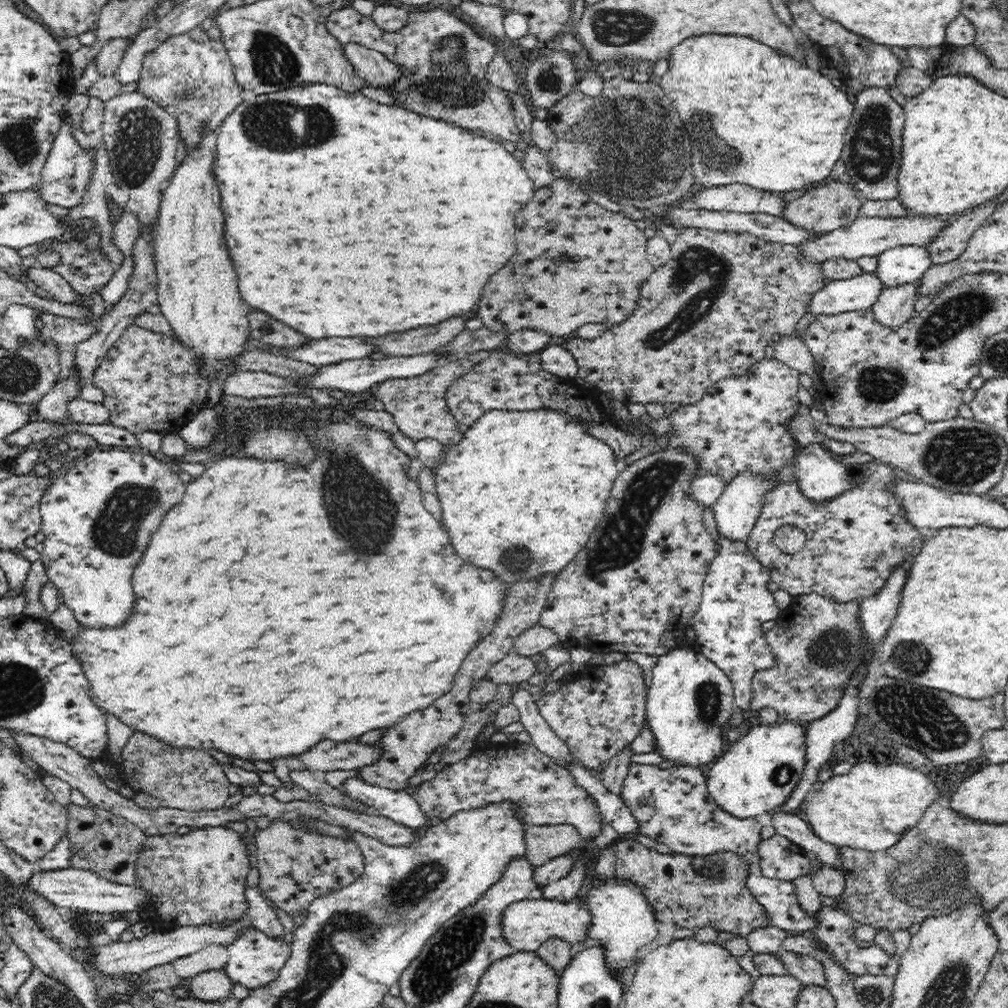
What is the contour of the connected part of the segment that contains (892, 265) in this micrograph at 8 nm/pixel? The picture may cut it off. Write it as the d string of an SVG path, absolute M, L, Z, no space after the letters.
M900 246L887 249L878 256L876 272L882 277L884 286L894 286L895 284L909 283L910 281L920 279L932 268L932 257L926 247L918 246Z

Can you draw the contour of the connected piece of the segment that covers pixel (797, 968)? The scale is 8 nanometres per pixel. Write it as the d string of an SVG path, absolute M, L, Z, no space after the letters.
M780 952L782 961L786 963L788 972L797 978L802 985L814 985L828 988L828 977L826 977L825 964L814 956Z

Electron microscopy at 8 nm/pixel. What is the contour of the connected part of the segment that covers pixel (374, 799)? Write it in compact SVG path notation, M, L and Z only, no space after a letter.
M360 776L344 779L340 790L378 810L378 814L409 828L421 828L426 823L426 816L415 798L403 790L383 788Z

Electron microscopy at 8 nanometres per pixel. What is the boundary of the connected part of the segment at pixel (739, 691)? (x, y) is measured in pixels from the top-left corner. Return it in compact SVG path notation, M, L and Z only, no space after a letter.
M720 530L716 536L718 552L703 582L700 610L693 616L690 626L695 630L695 645L731 679L734 708L748 713L752 674L780 665L760 628L764 621L774 620L779 611L775 605L769 568L750 551L746 539L739 541Z

